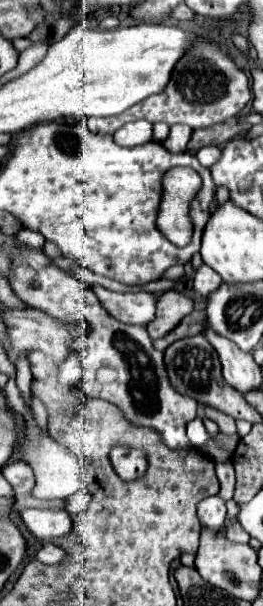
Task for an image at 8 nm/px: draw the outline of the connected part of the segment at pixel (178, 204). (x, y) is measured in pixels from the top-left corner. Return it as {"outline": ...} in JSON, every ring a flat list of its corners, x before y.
{"outline":[[173,167,161,181,157,227,177,247,185,247,191,240,193,224,189,221,189,201,199,189,199,173,189,167]]}

